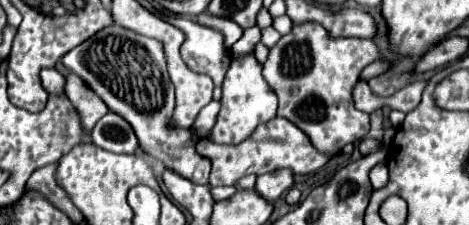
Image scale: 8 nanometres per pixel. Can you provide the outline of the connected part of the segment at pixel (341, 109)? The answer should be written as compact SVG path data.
M300 23L292 31L270 49L262 75L278 97L278 117L298 125L320 153L334 157L344 145L360 141L370 129L368 113L354 107L352 89L362 69L376 61L380 53L368 39L332 39L320 23Z

